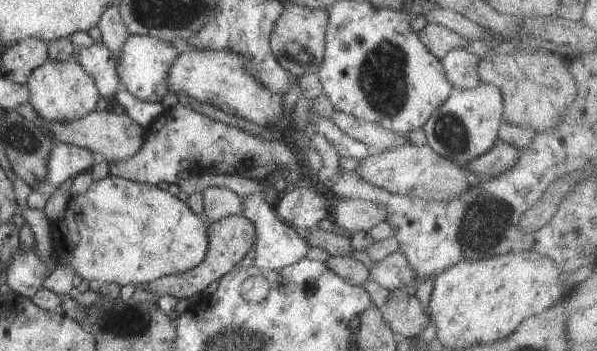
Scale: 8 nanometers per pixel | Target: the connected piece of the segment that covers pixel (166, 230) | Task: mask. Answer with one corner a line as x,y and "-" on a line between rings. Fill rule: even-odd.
109,174
105,179
101,181
93,181
93,184
85,191
85,193
77,194
73,196
64,212
64,215
51,224
52,239
55,252
57,254
58,262
63,266
70,268
75,276
80,279
90,282
92,280
101,280
107,282
115,282
121,287
134,283
135,286
145,286
151,284
153,281
159,280
160,278
171,276
172,274
181,274
185,271
195,268
205,258
206,252
208,251
208,227
210,223
203,216
197,216
191,212
191,209
186,205
185,202
180,201
177,196
171,195
169,191
159,189
156,185
150,185
145,183
137,183
130,180
119,178

